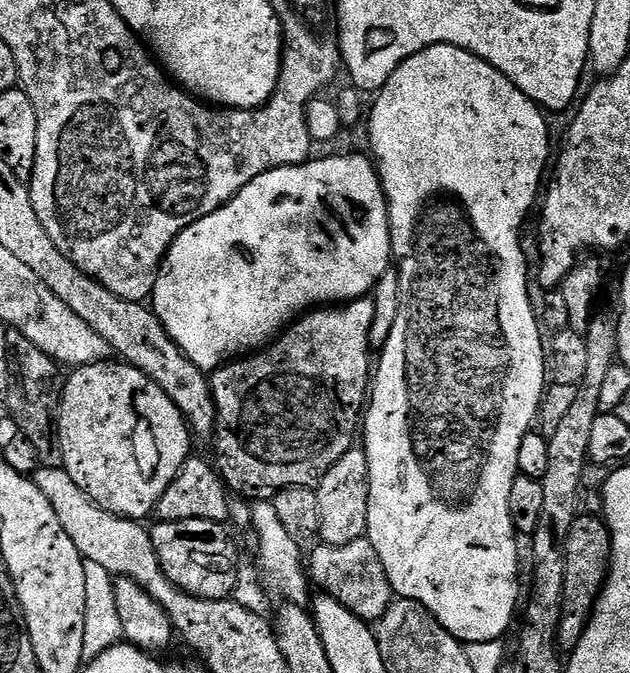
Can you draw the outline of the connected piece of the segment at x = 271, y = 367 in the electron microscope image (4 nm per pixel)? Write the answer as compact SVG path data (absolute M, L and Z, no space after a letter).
M371 298L354 300L331 310L312 310L299 317L279 339L263 350L225 363L211 373L210 383L212 396L216 400L218 433L220 432L220 452L228 463L226 470L224 469L224 476L228 486L244 500L248 502L271 500L284 488L294 486L316 488L320 480L326 478L330 466L334 466L334 462L338 462L338 458L342 458L342 454L346 454L357 443L358 433L362 428L362 417L366 412L366 401L370 396L370 373L374 368L374 356L371 356L373 353L370 351L370 326L373 322L374 302Z

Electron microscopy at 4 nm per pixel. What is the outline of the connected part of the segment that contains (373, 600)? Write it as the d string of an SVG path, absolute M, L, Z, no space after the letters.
M366 538L355 540L346 546L330 546L321 543L320 548L312 552L310 560L310 580L320 587L321 593L335 598L357 616L359 620L379 622L386 610L394 602L392 583L388 581L386 570L382 566L382 558L378 558L378 550Z

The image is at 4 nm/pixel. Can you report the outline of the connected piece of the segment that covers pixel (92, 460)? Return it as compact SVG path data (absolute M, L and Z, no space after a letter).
M105 362L103 364L85 364L77 367L73 376L67 377L64 386L64 397L60 400L60 411L58 413L58 439L60 449L64 455L64 471L78 482L78 486L90 497L98 506L102 506L107 512L112 512L116 516L124 516L127 520L137 522L143 521L143 516L152 516L156 511L156 504L166 494L166 490L176 481L178 473L184 469L184 465L189 463L192 452L192 436L189 421L185 413L180 411L172 399L162 390L158 382L151 380L148 373L138 370L133 364L127 362Z

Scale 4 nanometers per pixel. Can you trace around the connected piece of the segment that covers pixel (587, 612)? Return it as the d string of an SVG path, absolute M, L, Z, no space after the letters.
M577 515L566 538L566 586L562 598L562 622L558 626L558 644L564 650L578 646L612 567L612 531L599 515L596 516Z

